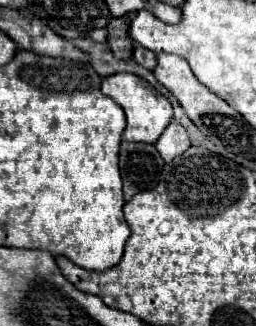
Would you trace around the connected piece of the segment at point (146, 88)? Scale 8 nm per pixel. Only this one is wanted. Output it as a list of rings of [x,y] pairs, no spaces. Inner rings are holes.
[[[120,72],[120,74],[104,78],[102,80],[102,92],[106,96],[110,96],[126,114],[128,124],[126,124],[126,130],[124,130],[124,140],[154,144],[160,138],[162,130],[172,120],[172,104],[170,104],[170,100],[164,98],[162,94],[158,94],[146,80],[142,80],[136,74]]]

